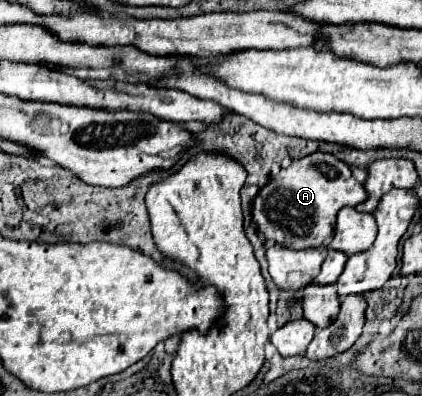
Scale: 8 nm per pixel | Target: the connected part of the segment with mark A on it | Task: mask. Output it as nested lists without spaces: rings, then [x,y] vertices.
[[[313,153],[281,169],[279,179],[269,181],[253,205],[253,221],[265,239],[289,249],[327,247],[333,237],[335,215],[345,205],[357,205],[367,199],[365,187],[353,179],[347,163],[331,153]]]

